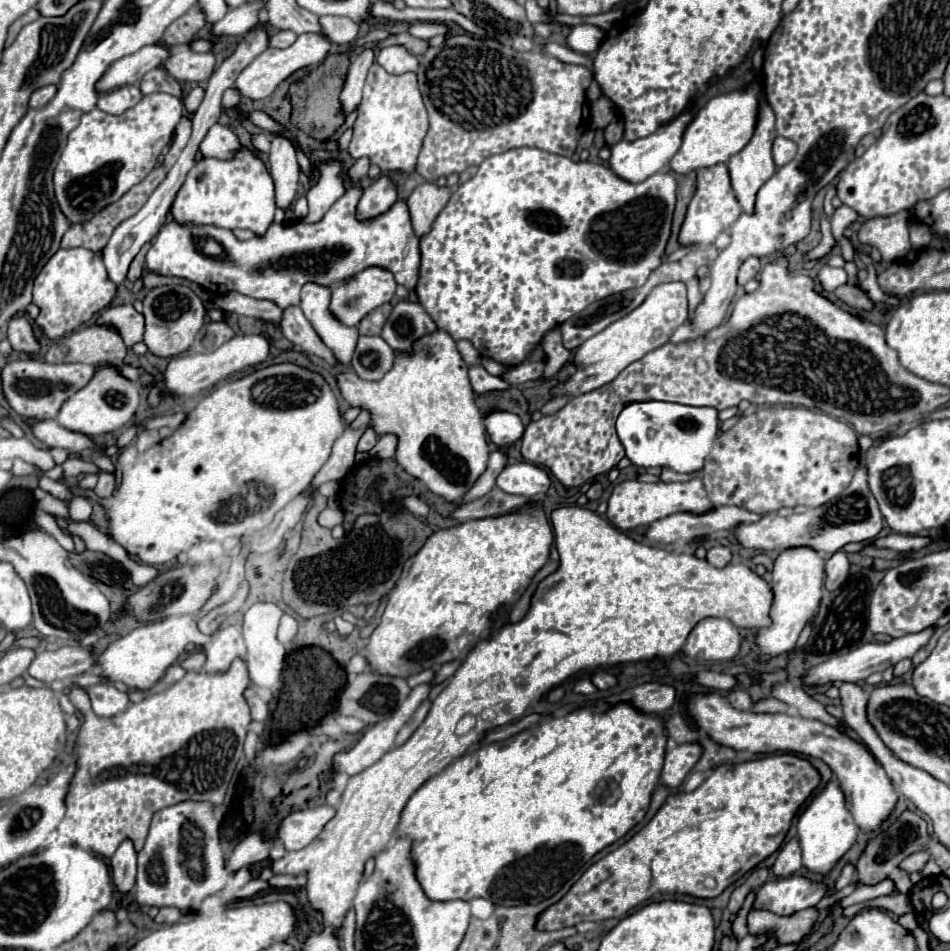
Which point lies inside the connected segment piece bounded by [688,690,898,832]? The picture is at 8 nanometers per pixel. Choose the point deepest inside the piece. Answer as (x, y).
(870, 796)

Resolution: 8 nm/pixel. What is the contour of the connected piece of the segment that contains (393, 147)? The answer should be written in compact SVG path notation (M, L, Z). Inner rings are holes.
M374 62L366 78L362 102L358 106L354 136L348 146L350 156L354 158L368 156L370 162L378 164L382 172L392 172L392 170L412 172L416 168L416 158L426 132L428 132L428 114L418 90L416 74L408 72L392 76Z

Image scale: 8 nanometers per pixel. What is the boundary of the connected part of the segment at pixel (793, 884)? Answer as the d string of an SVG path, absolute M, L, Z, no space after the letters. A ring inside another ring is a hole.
M794 874L788 878L766 882L756 892L754 906L762 910L766 908L778 916L792 916L798 910L816 906L826 892L828 892L828 886L824 882L816 882Z

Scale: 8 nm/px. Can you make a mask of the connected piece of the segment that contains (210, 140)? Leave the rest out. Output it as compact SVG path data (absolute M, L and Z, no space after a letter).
M214 124L200 142L202 156L212 156L212 158L230 158L238 148L240 142L236 134L222 124Z

